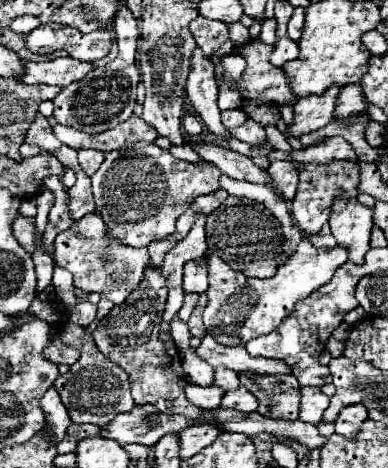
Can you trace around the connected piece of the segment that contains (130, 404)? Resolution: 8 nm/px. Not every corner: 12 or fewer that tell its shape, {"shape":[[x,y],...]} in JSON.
{"shape":[[94,341],[54,383],[72,423],[134,409],[126,371]]}

